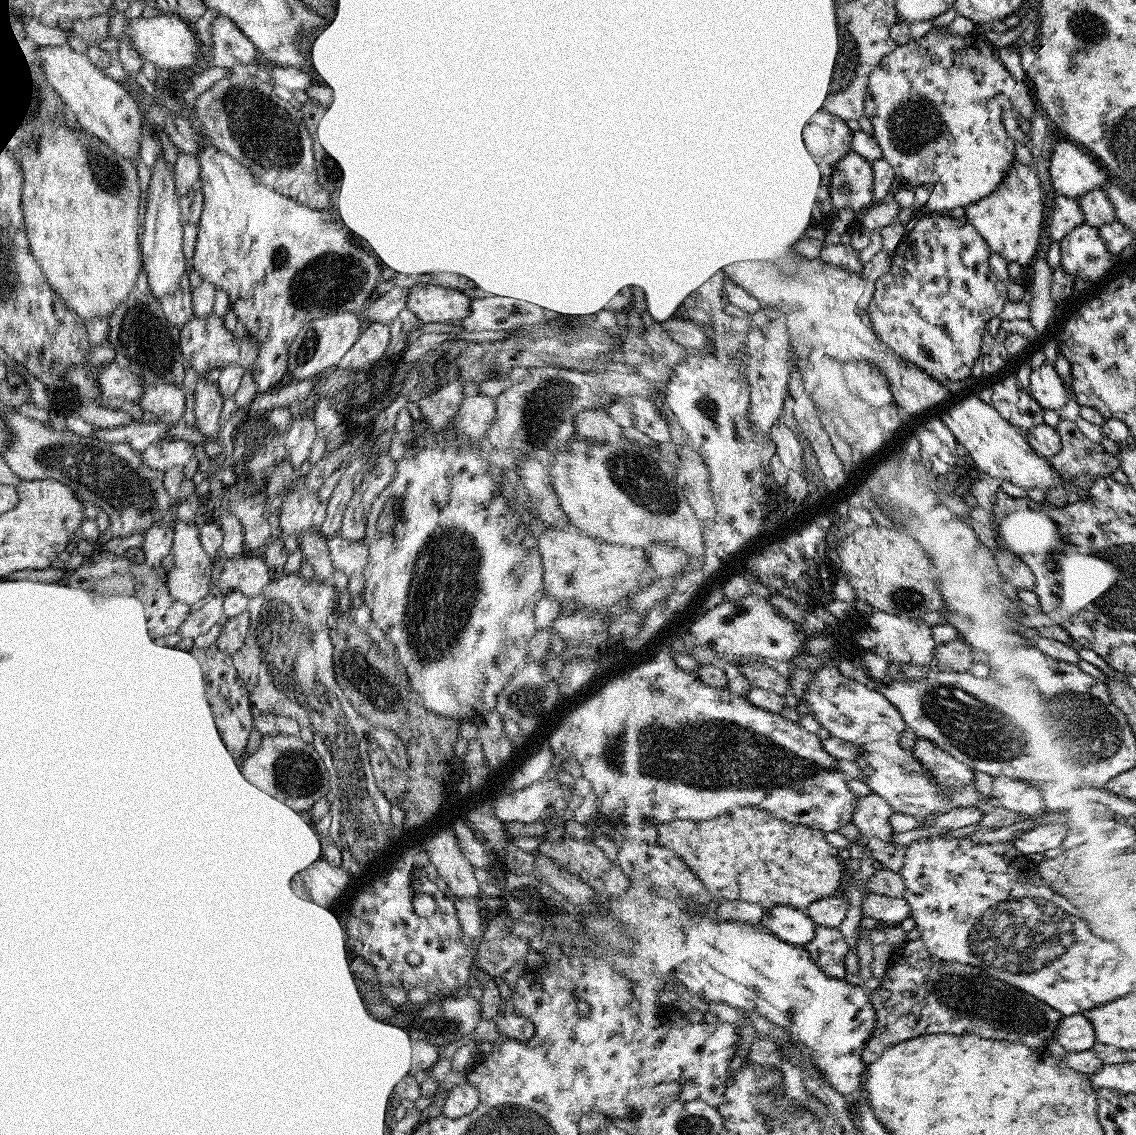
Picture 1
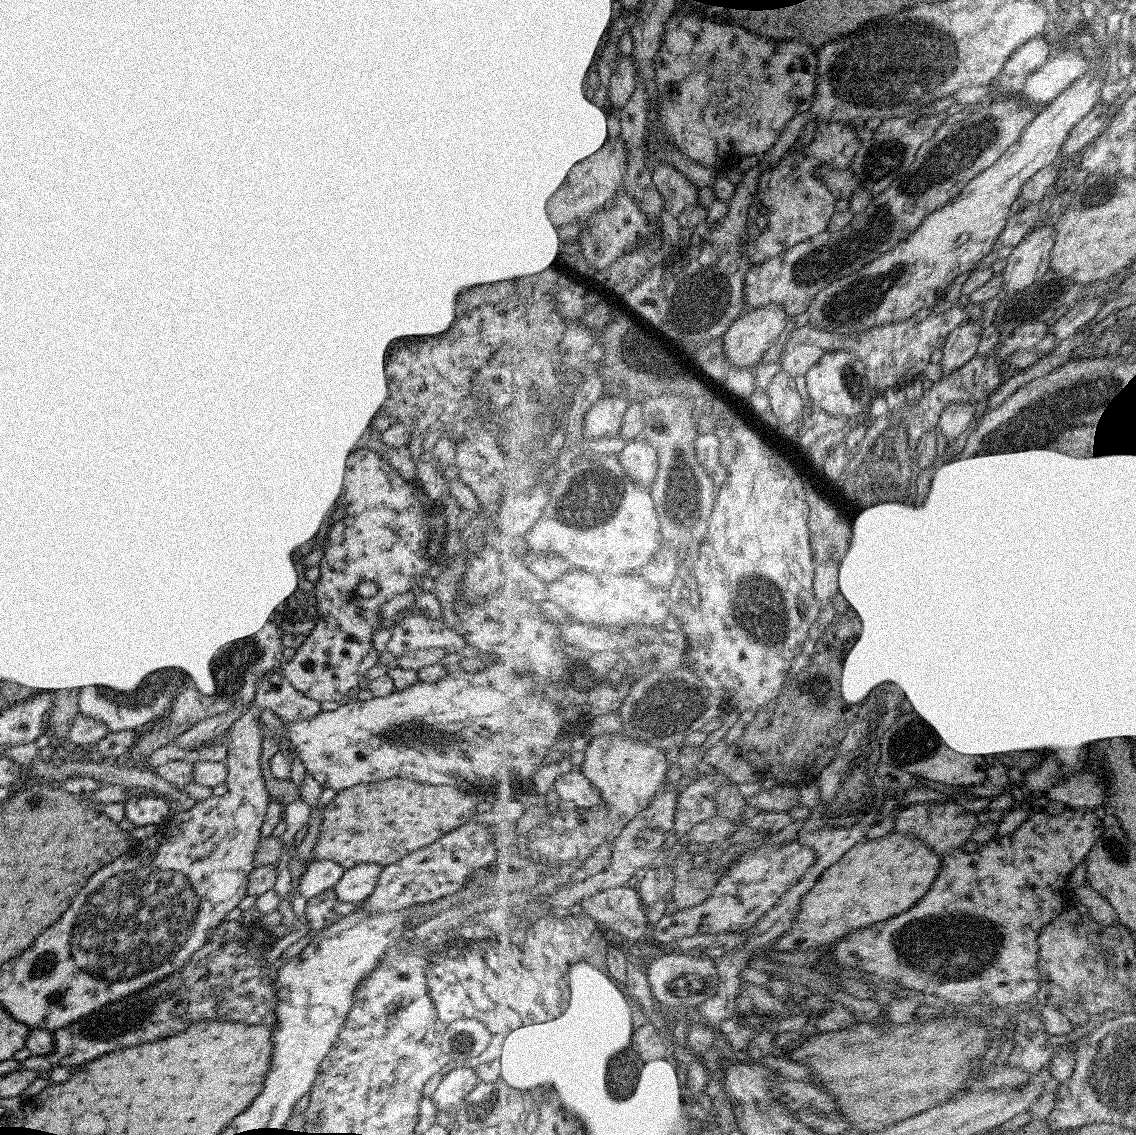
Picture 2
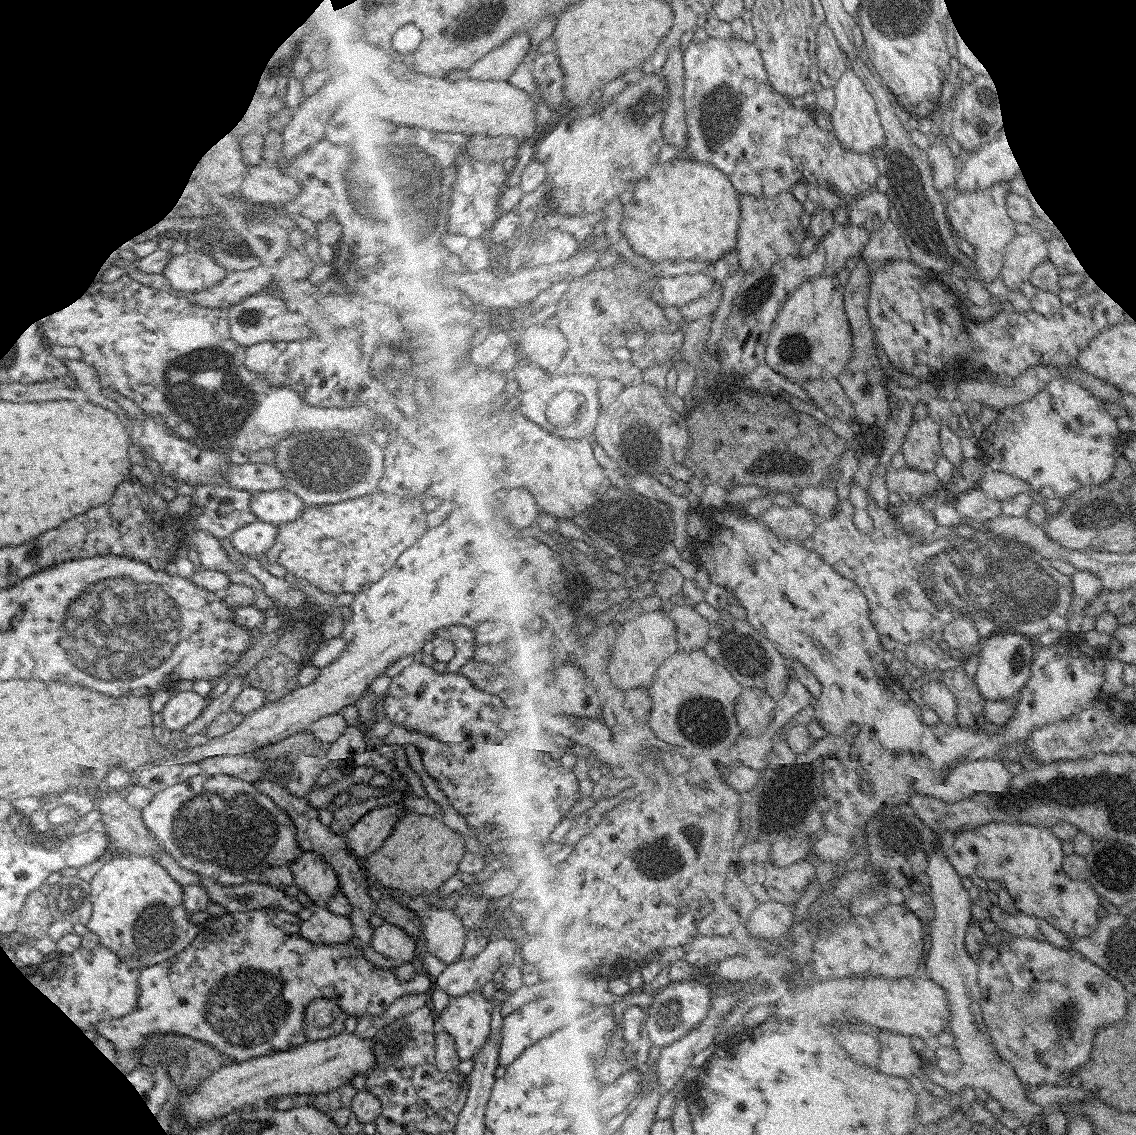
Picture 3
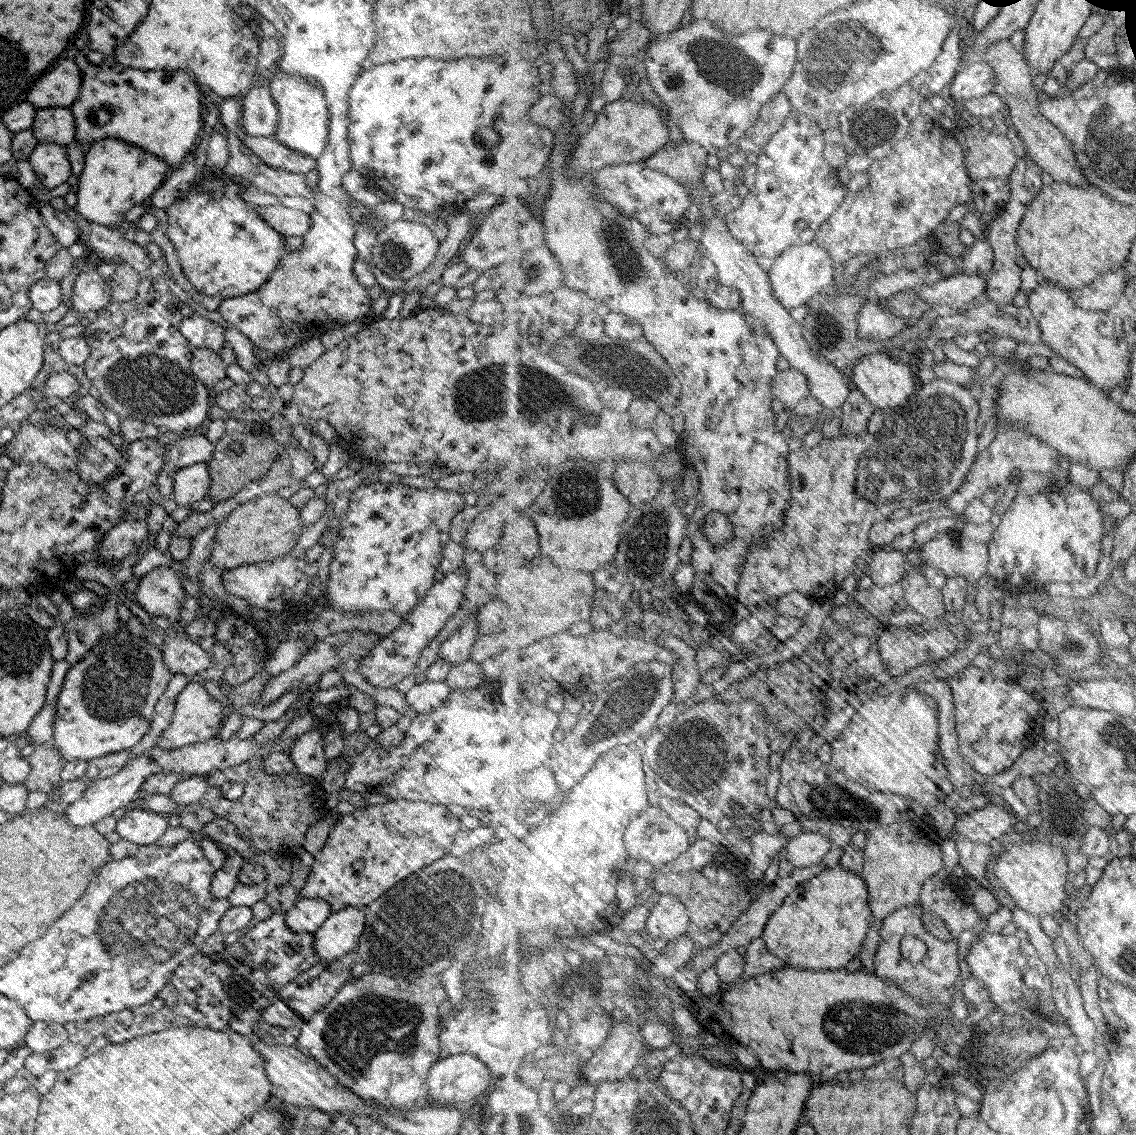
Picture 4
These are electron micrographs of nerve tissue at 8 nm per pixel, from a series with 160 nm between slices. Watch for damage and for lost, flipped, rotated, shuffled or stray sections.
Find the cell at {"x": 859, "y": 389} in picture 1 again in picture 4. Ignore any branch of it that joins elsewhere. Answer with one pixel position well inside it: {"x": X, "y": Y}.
{"x": 225, "y": 250}

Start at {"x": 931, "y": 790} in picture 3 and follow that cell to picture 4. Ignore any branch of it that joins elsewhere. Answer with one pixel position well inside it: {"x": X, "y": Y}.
{"x": 799, "y": 274}

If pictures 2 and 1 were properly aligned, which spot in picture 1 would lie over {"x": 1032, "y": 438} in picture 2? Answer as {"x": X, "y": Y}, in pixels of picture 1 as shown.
{"x": 112, "y": 489}

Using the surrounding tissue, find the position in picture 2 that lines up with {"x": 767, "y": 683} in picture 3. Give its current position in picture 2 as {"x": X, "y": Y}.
{"x": 676, "y": 488}

